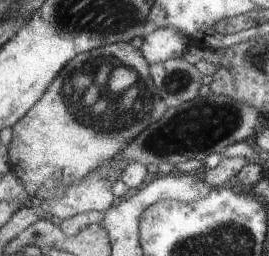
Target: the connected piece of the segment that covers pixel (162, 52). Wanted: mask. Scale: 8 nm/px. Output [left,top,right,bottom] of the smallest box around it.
[140,27,189,63]

